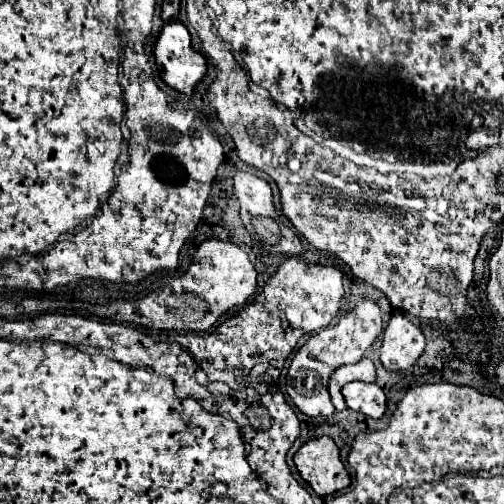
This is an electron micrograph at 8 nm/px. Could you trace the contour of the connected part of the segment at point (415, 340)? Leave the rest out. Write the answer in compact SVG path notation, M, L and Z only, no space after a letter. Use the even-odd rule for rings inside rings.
M396 313L384 329L380 361L388 371L404 371L416 365L418 357L424 351L424 345L424 333L404 315Z

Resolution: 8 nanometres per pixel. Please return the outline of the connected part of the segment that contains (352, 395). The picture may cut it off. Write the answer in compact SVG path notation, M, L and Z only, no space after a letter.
M360 381L348 383L342 389L342 395L352 411L358 411L370 419L380 419L386 411L386 395L376 383L372 385Z

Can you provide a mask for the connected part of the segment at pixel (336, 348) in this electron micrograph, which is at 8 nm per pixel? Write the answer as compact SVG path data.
M362 299L356 309L342 317L334 327L326 327L320 333L312 335L294 355L292 365L286 375L286 393L290 395L292 403L308 417L328 417L334 413L334 405L328 395L328 381L332 373L350 363L358 363L366 349L376 341L376 337L382 331L382 319L380 319L380 309L374 301Z

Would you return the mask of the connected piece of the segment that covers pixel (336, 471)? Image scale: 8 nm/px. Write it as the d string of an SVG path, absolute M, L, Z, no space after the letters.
M318 437L304 443L294 455L294 463L300 477L320 497L342 491L350 485L348 471L340 461L340 451L330 437Z

